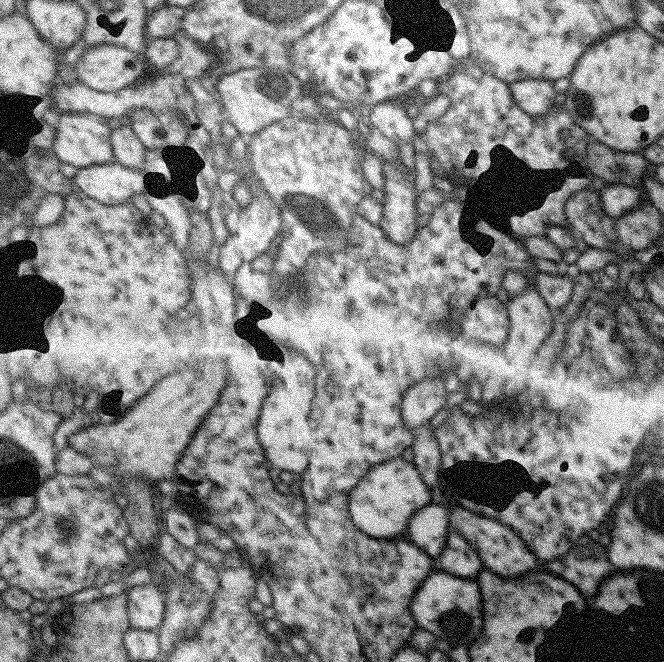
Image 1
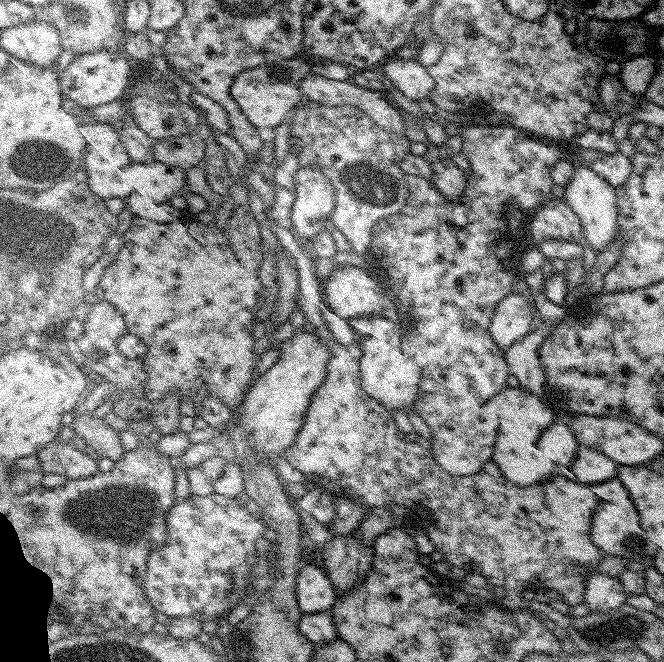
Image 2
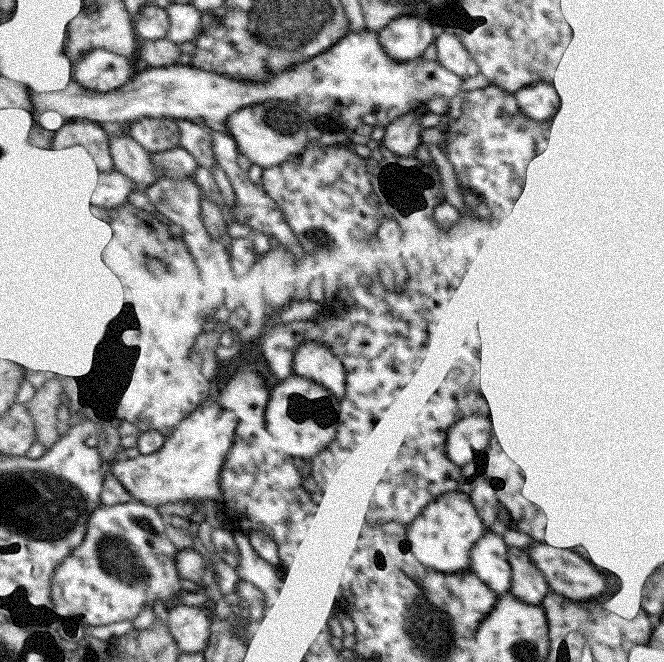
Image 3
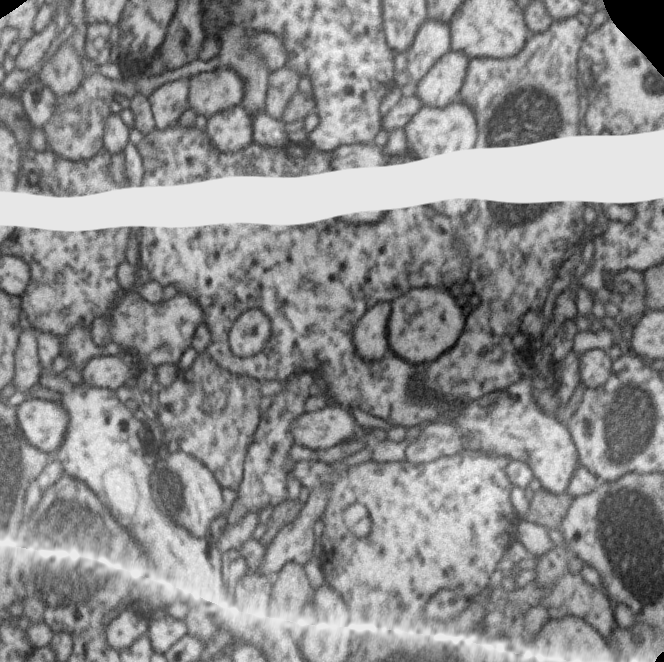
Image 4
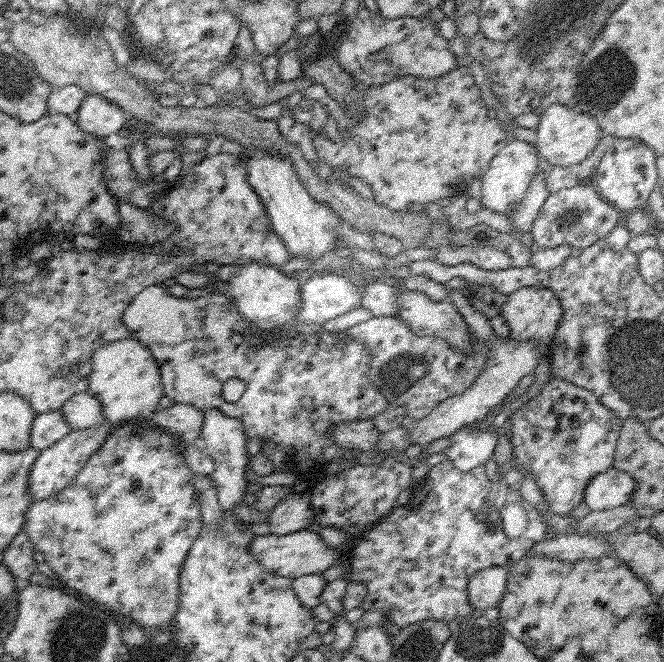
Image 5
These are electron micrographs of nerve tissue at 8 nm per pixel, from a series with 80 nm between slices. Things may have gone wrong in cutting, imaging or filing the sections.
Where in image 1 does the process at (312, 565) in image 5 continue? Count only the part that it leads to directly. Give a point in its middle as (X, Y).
(532, 322)

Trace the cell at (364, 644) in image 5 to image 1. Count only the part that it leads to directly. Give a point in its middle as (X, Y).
(616, 200)

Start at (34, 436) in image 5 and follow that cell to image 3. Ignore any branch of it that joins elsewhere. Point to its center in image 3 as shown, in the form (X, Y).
(531, 585)

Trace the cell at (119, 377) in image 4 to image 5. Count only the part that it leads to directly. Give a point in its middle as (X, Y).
(473, 447)

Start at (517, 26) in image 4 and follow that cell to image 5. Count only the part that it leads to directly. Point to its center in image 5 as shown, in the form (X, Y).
(3, 426)

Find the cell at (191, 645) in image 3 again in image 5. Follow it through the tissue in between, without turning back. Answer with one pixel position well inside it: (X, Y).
(95, 117)

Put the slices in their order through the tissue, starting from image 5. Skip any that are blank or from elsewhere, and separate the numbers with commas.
5, 2, 1, 3, 4

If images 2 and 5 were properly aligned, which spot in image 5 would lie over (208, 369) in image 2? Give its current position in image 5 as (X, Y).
(342, 127)

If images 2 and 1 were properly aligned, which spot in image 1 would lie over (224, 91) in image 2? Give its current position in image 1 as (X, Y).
(215, 83)

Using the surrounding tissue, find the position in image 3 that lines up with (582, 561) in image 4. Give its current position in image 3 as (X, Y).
(46, 452)

